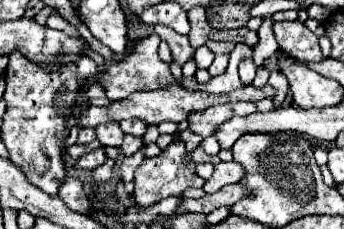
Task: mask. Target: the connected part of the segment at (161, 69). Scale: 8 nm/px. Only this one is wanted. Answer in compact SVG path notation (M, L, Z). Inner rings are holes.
M151 33L149 37L137 41L137 45L133 47L133 51L129 55L125 55L123 59L107 65L107 71L103 71L103 83L99 81L99 77L95 79L95 83L103 85L105 87L105 95L115 101L115 99L125 99L129 97L131 93L135 91L153 91L153 89L159 89L159 87L167 87L167 85L181 85L189 91L205 91L205 85L199 83L195 77L183 77L181 81L177 81L171 71L169 71L169 65L163 63L157 55L157 47L159 47L159 37L155 33Z

